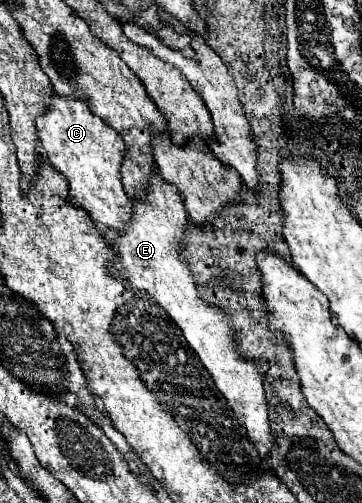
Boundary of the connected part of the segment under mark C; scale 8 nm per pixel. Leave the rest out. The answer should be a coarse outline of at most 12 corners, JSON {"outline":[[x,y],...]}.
{"outline":[[54,94],[36,126],[76,202],[118,232],[132,220],[124,140]]}

